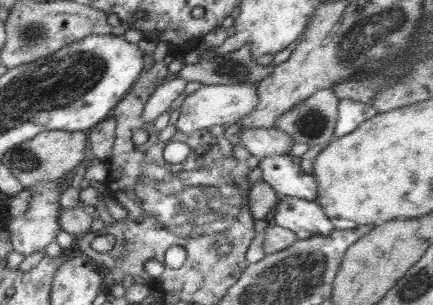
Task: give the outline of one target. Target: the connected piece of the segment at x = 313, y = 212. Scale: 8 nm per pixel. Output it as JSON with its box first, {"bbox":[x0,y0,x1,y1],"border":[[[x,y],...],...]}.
{"bbox":[271,196,335,239],"border":[[[293,196],[280,197],[271,223],[292,230],[299,239],[327,235],[335,229],[324,209],[316,202]]]}

